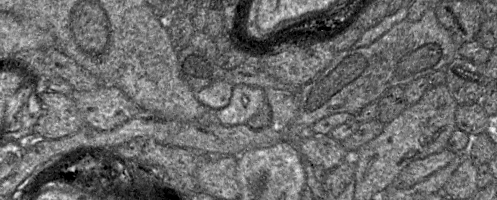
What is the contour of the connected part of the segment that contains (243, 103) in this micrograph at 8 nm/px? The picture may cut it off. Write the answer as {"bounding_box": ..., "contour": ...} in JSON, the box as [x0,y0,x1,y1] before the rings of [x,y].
{"bounding_box":[212,84,265,125],"contour":[[[246,84],[234,85],[229,104],[213,111],[212,118],[223,125],[246,124],[265,101],[264,89]]]}

